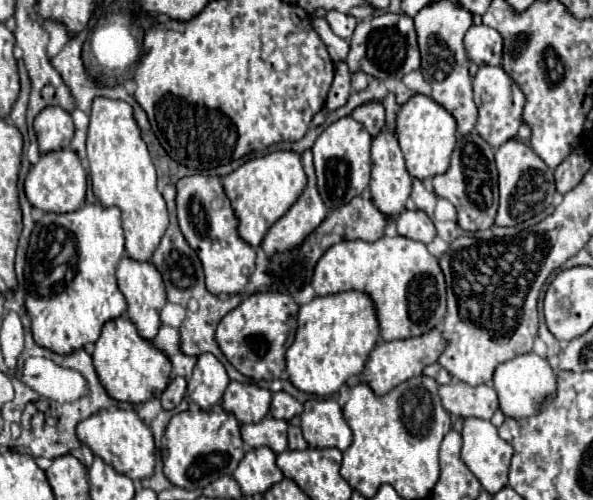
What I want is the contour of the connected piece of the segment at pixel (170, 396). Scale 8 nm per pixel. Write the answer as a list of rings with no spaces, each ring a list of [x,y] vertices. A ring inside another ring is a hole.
[[[174,378],[170,384],[168,384],[168,388],[166,388],[166,392],[162,394],[162,408],[164,410],[172,410],[172,408],[176,408],[180,402],[182,402],[182,398],[184,398],[184,392],[186,392],[186,380],[184,378]]]

